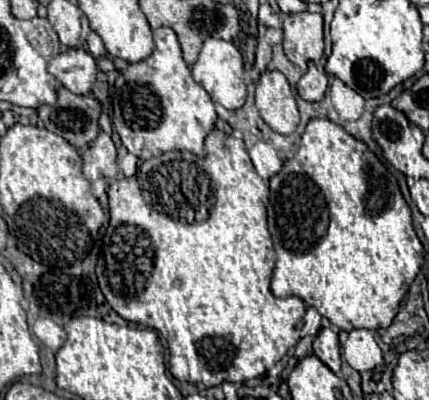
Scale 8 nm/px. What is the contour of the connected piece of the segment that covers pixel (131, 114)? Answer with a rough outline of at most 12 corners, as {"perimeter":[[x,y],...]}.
{"perimeter":[[175,31],[119,71],[113,127],[141,161],[205,157],[215,105]]}

